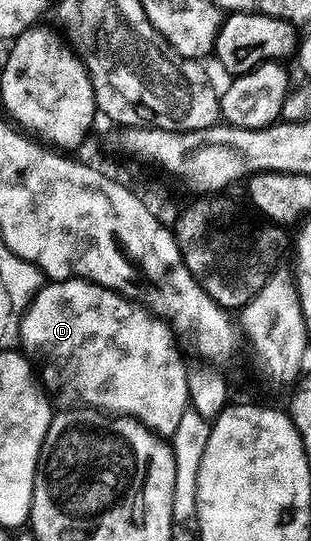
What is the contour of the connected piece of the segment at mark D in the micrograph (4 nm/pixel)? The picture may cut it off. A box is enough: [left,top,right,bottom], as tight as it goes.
[19,279,189,437]

